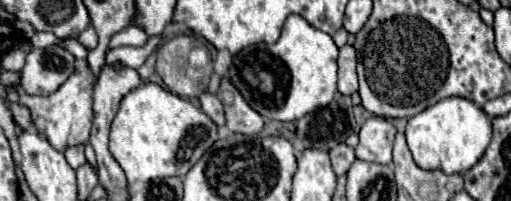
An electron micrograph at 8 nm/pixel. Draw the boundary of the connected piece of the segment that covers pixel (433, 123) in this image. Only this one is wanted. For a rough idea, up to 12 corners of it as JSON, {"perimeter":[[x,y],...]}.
{"perimeter":[[452,96],[406,126],[414,162],[462,174],[486,152],[492,120]]}

